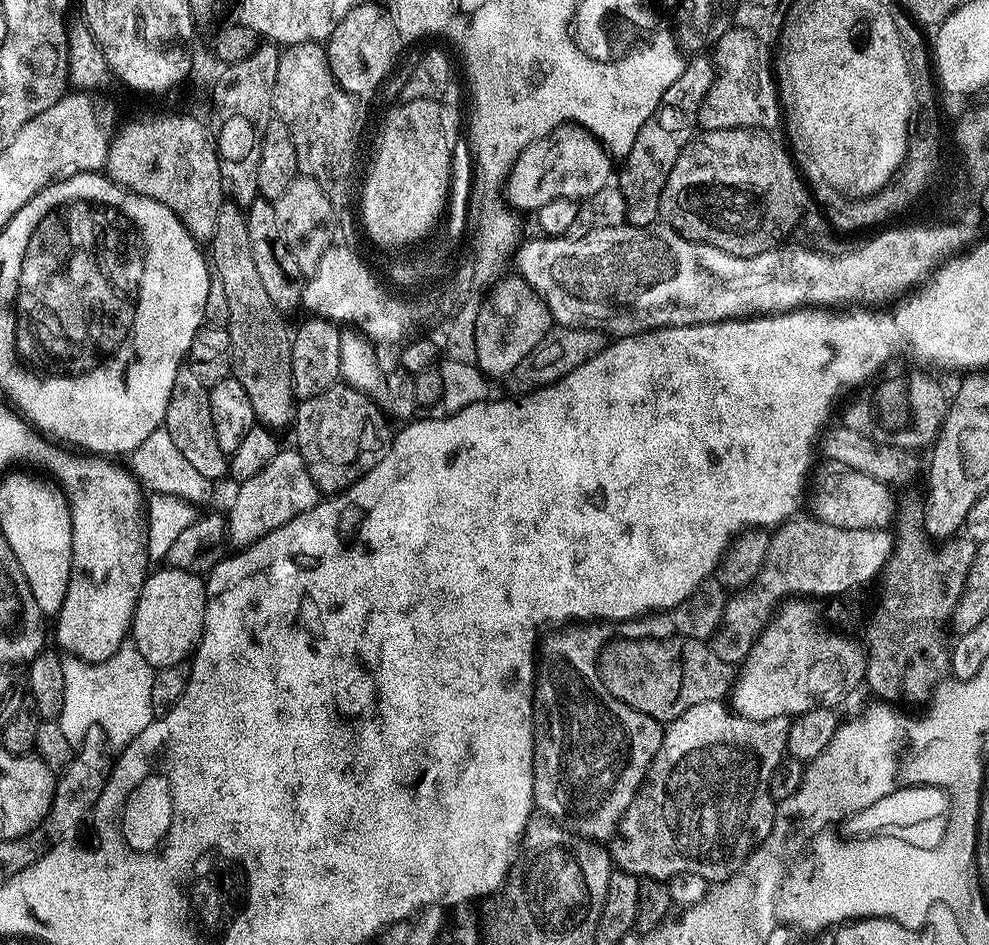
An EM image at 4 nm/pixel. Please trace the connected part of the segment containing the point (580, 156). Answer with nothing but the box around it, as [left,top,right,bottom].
[506,126,614,214]

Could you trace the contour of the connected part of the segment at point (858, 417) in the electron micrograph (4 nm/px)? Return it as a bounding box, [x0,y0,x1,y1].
[822,399,922,488]

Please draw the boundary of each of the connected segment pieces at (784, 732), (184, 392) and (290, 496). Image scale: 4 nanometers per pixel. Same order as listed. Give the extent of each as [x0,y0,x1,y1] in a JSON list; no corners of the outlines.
[[611,700,789,882],[163,370,229,482],[227,450,322,549]]

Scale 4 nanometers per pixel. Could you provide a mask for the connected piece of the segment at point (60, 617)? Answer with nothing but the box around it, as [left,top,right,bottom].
[48,450,150,664]

